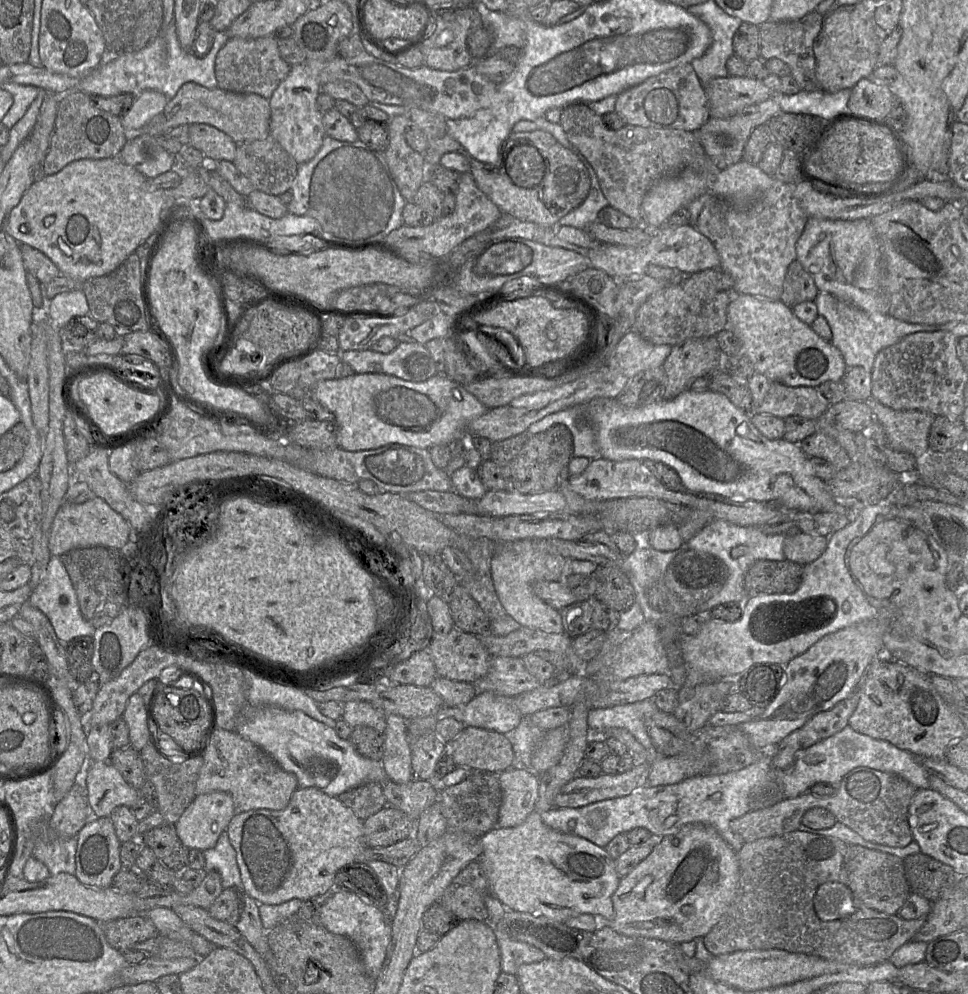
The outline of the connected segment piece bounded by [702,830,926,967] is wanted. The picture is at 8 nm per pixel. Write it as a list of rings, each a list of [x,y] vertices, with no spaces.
[[[798,830],[745,842],[738,852],[740,879],[736,896],[720,920],[702,938],[707,951],[715,957],[737,951],[778,949],[817,956],[850,967],[889,961],[897,949],[913,940],[926,917],[905,920],[897,914],[888,915],[866,906],[851,889],[845,871],[848,846],[834,837]]]

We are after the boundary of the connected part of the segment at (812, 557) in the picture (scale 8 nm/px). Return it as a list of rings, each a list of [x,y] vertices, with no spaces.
[[[809,533],[788,534],[783,552],[785,559],[803,566],[818,559],[826,550],[828,538]]]

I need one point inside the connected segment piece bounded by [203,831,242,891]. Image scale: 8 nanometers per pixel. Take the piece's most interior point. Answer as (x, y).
(222, 858)

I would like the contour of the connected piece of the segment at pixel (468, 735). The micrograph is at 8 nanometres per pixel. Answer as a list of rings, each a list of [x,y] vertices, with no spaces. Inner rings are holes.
[[[467,726],[448,744],[457,766],[501,773],[512,766],[514,751],[505,734]]]

